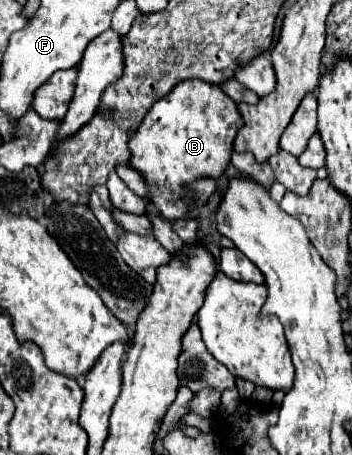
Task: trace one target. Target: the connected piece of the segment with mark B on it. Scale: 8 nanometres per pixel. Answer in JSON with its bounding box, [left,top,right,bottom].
[128,80,244,220]

